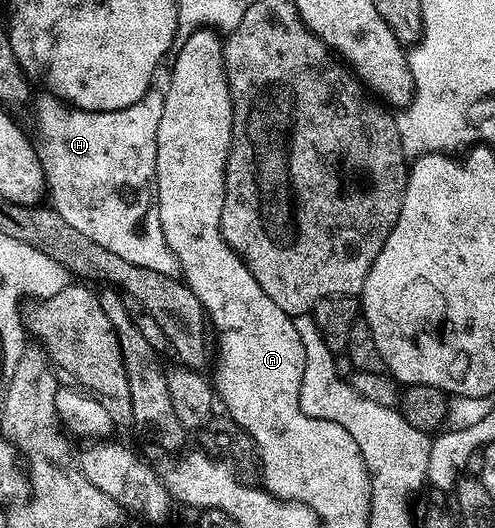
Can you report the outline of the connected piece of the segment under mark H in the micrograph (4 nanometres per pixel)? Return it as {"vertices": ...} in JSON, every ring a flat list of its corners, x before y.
{"vertices":[[151,90,140,98,132,106,124,110,108,110,107,112,85,112,83,108,75,108,61,100,57,96,42,94,38,100,38,116,42,119,42,136,46,141,40,144,40,159,42,169,46,174,46,186,48,189,48,200,55,212,68,222,68,226,73,226,88,238,95,240,104,250,112,250,112,254,120,254,124,262,132,262,132,266,142,266,144,270,154,270,156,274,168,274,169,276,178,276,180,269,176,254,168,246,164,238,164,230,160,226,160,210,158,209,158,183,156,182,156,130,160,126,160,114,164,114,164,95,161,91]]}

